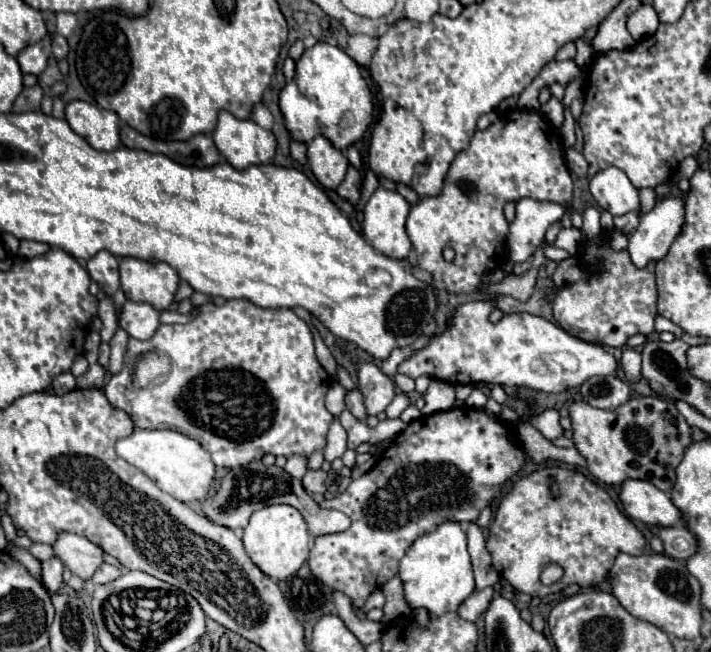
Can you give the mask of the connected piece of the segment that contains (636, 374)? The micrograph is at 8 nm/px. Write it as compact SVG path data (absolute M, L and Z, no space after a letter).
M623 348L621 368L623 368L627 380L639 382L641 380L641 354L633 348Z

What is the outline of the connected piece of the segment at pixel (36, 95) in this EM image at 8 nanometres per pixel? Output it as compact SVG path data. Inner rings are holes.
M39 84L31 88L23 88L23 92L17 96L13 104L13 112L29 112L29 110L39 110L43 98L43 90Z

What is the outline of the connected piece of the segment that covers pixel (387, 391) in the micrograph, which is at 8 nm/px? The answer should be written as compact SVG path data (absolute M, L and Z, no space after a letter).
M357 360L357 378L359 378L359 390L365 398L367 414L377 416L393 400L395 382L387 374L383 374L375 362L367 360Z

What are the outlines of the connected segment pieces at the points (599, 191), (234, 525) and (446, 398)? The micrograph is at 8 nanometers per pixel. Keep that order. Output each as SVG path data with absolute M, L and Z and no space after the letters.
M609 166L589 178L589 188L597 204L613 216L639 210L639 192L631 180L615 166Z
M251 460L249 464L245 464L245 468L243 466L229 468L221 480L219 490L213 496L205 498L201 502L201 508L203 508L203 516L209 518L211 522L221 524L221 526L231 528L231 530L237 530L237 528L245 528L245 524L249 522L249 518L255 510L269 506L269 504L289 504L289 506L297 508L303 514L311 536L343 532L351 526L351 520L343 512L319 508L319 504L305 492L299 478L291 478L279 466L265 466L261 460Z
M431 380L423 398L425 398L427 404L421 410L421 414L425 414L425 416L449 410L455 404L455 386L445 384L443 380Z

